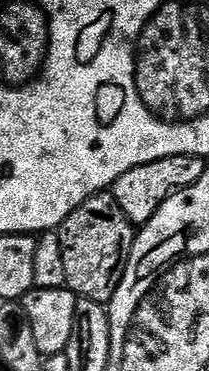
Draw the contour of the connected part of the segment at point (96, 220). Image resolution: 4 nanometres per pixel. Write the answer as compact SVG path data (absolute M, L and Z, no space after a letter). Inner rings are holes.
M107 191L97 192L82 202L82 206L75 208L58 229L68 291L75 292L79 299L107 305L122 282L136 233L137 229Z

